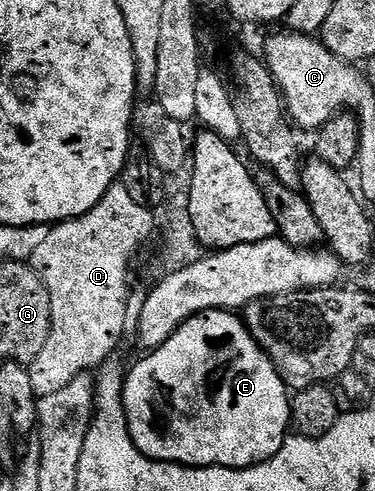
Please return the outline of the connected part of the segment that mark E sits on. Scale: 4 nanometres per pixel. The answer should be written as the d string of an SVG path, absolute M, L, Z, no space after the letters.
M217 310L199 312L197 316L185 320L170 338L166 338L166 342L162 342L162 346L151 349L132 369L127 369L124 378L124 413L128 419L128 429L134 446L142 455L152 460L162 460L165 464L184 464L188 468L253 468L255 464L274 458L274 454L282 450L290 435L292 402L288 385L280 377L267 354L258 346L258 342L254 342L243 319L235 311Z

